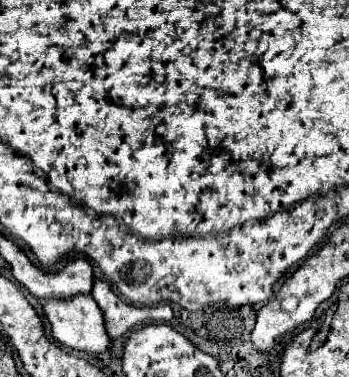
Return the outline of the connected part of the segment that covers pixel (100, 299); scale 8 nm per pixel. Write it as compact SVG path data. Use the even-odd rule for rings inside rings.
M95 280L91 296L103 310L105 326L107 326L107 332L111 338L121 338L131 328L145 324L145 322L169 322L173 318L169 304L159 304L159 306L127 304L103 280Z

